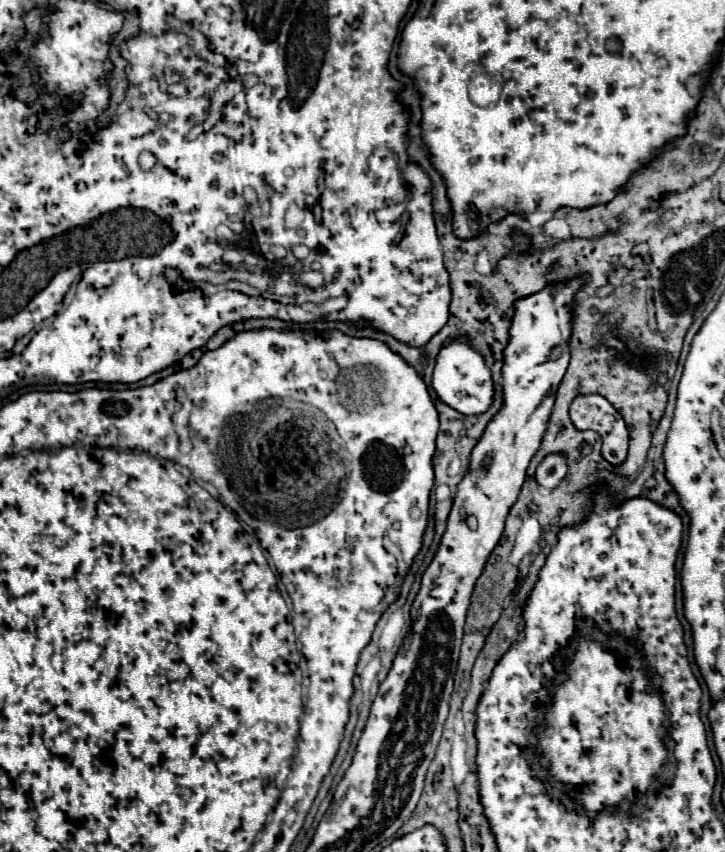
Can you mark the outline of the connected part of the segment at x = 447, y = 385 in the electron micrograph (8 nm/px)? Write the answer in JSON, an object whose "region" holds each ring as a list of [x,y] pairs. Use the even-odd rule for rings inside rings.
{"region":[[[459,335],[449,339],[449,343],[445,343],[435,359],[435,369],[433,369],[433,389],[437,393],[437,397],[453,407],[455,411],[463,413],[463,415],[479,415],[483,411],[489,409],[491,401],[493,401],[493,381],[491,381],[491,371],[485,363],[485,357],[479,353],[479,349],[475,349],[475,345],[471,343],[471,339],[467,335]]]}

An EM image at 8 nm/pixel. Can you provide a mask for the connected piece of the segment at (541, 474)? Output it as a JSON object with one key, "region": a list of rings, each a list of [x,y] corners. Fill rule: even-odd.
{"region":[[[561,453],[547,455],[535,471],[535,479],[541,487],[553,489],[567,475],[567,459]]]}

